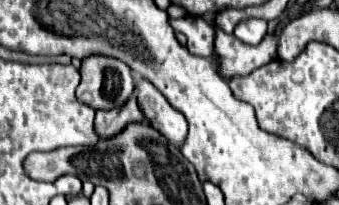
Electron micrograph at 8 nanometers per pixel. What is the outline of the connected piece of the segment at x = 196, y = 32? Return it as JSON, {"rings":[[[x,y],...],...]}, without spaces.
{"rings":[[[187,16],[181,20],[169,20],[175,32],[183,32],[187,36],[187,48],[191,54],[211,58],[215,28],[209,26],[201,16]]]}

